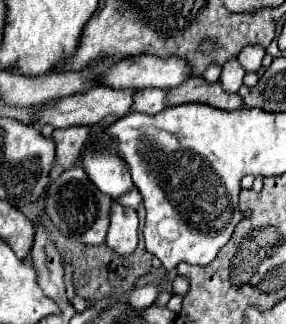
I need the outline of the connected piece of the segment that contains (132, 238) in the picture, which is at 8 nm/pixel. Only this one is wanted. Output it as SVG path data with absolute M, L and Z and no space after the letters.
M122 204L112 206L110 228L106 244L118 254L132 254L138 246L138 214L132 208L124 208Z

